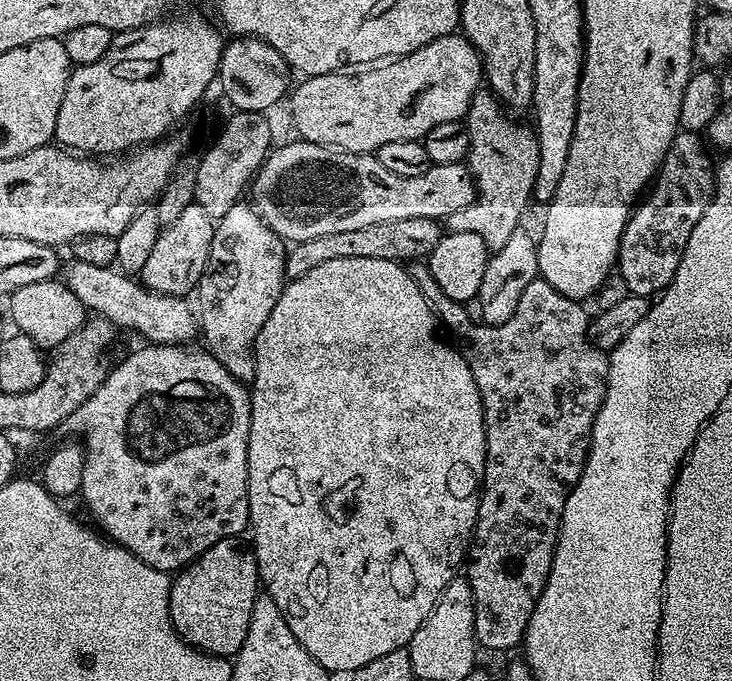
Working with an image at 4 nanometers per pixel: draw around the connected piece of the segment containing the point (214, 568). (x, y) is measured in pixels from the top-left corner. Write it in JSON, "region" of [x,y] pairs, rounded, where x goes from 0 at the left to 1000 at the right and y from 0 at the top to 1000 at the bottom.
{"region":[[[316,787],[303,796],[292,796],[287,808],[281,808],[264,822],[236,850],[232,866],[232,907],[240,921],[246,938],[284,959],[286,963],[302,966],[321,965],[336,937],[336,925],[342,919],[342,896],[347,896],[347,884],[357,868],[355,838],[350,830],[350,812],[332,791]]]}

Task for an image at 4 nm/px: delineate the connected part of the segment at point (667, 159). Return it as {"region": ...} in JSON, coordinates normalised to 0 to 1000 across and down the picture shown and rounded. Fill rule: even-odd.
{"region":[[[925,192],[893,260],[885,297],[859,317],[847,352],[844,404],[855,414],[862,433],[895,436],[921,408],[937,355],[943,355],[943,344],[954,332],[954,320],[964,314],[978,279],[975,235],[973,241],[966,222],[963,207],[952,195]]]}

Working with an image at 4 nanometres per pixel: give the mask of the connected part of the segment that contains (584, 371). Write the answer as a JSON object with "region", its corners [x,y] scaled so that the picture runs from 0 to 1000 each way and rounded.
{"region":[[[568,385],[561,389],[560,398],[566,414],[577,426],[577,432],[585,441],[585,448],[590,452],[590,463],[596,465],[602,477],[607,476],[624,493],[626,498],[634,499],[626,505],[627,515],[639,520],[646,511],[650,518],[638,524],[642,543],[648,549],[648,561],[656,574],[656,587],[661,592],[661,630],[664,631],[664,678],[661,680],[661,702],[658,706],[658,721],[656,725],[656,742],[650,756],[650,775],[645,781],[642,803],[637,818],[637,850],[639,859],[645,863],[645,887],[650,893],[650,912],[648,925],[650,927],[650,943],[657,953],[661,952],[699,952],[712,944],[721,924],[724,902],[736,888],[738,874],[746,860],[746,849],[754,836],[754,821],[760,812],[760,791],[765,787],[765,762],[773,743],[773,731],[781,724],[783,714],[790,708],[795,696],[798,681],[803,675],[803,658],[809,652],[809,627],[814,618],[817,602],[825,589],[825,580],[831,571],[831,524],[832,518],[824,517],[809,504],[806,492],[806,458],[794,442],[781,441],[773,432],[757,426],[751,414],[740,408],[730,410],[719,426],[713,430],[712,442],[708,443],[705,460],[695,471],[678,480],[667,480],[660,473],[643,476],[639,471],[639,458],[630,442],[620,438],[609,438],[604,432],[604,420],[593,414],[587,402],[583,386]]]}

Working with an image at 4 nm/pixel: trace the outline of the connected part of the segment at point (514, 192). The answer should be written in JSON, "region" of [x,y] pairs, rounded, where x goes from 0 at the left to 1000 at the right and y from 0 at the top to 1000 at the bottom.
{"region":[[[652,132],[645,141],[637,172],[639,226],[637,245],[650,266],[650,294],[615,319],[619,336],[646,341],[664,355],[668,372],[678,370],[712,333],[710,316],[721,294],[728,292],[727,275],[735,261],[735,209],[725,186],[714,188],[689,172],[684,148],[671,134]]]}

